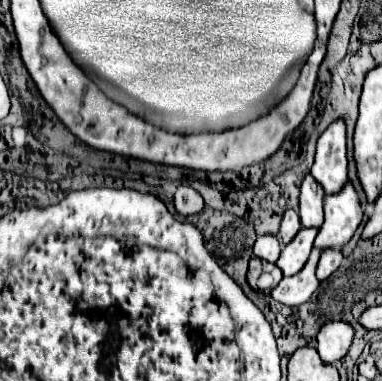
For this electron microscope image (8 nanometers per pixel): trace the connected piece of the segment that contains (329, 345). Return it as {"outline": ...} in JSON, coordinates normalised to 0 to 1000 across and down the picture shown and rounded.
{"outline":[[[856,845],[840,856],[835,877],[830,877],[830,919],[835,934],[856,950],[872,955],[882,945],[893,945],[929,882],[929,861],[919,845]]]}

